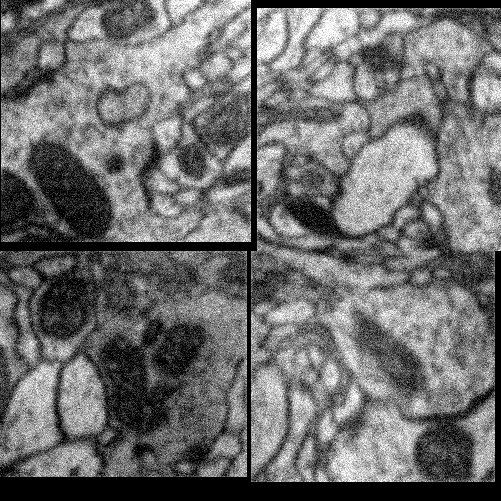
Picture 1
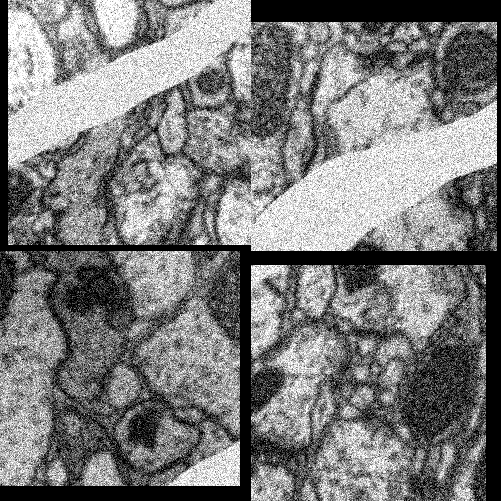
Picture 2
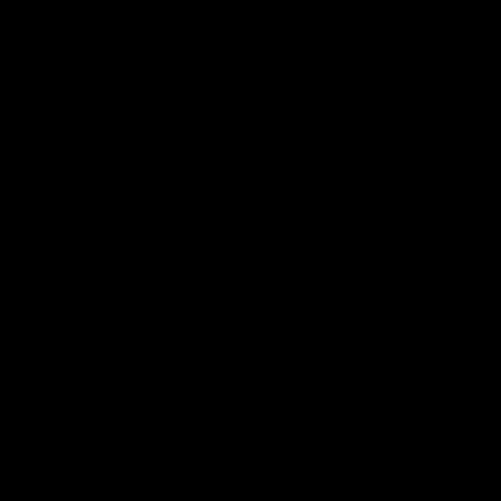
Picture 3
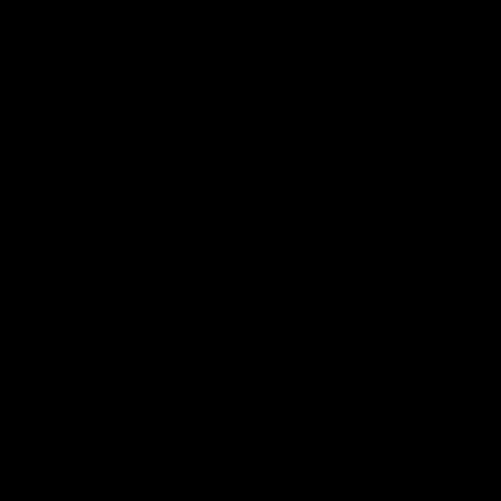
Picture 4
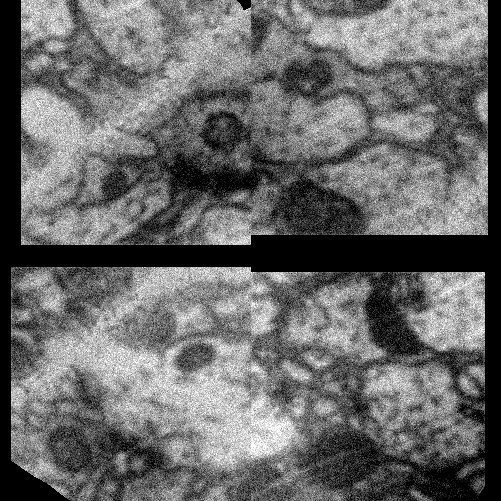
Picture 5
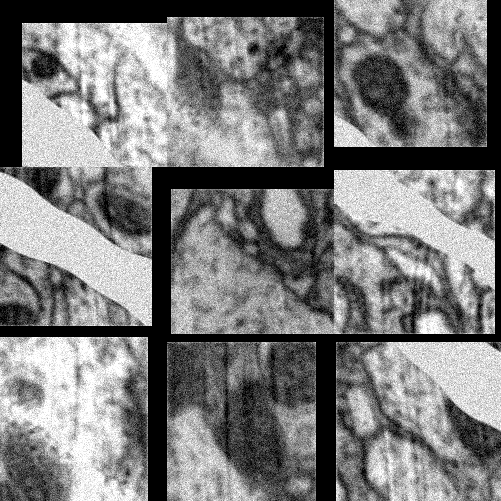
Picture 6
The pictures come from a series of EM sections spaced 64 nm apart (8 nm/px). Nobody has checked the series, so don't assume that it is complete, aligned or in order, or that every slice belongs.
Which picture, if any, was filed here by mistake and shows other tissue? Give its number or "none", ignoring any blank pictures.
1

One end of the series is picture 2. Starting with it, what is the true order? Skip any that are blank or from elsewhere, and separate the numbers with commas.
2, 5, 6

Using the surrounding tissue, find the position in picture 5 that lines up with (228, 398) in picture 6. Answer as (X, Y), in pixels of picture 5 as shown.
(294, 491)

